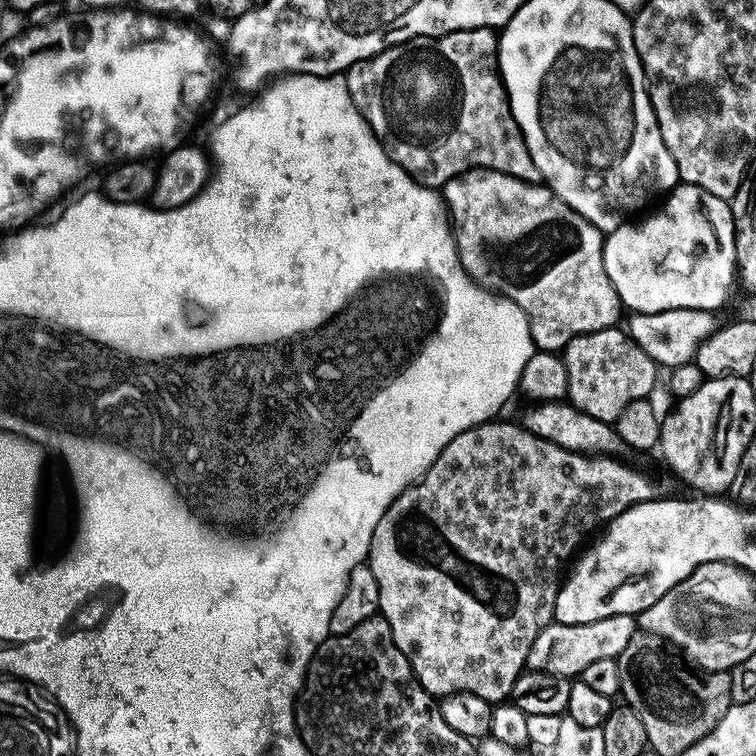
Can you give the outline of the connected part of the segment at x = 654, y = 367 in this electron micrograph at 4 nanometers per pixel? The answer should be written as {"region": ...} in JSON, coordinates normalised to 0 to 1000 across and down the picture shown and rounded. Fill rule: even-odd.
{"region":[[[819,433],[798,434],[762,444],[743,462],[751,496],[750,528],[765,542],[810,561],[836,529],[861,525],[868,513],[870,483]]]}

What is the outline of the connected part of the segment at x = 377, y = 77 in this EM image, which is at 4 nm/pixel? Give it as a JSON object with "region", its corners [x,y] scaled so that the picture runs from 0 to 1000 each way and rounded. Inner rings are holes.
{"region":[[[612,37],[611,40],[606,40],[604,42],[597,42],[595,45],[590,45],[589,48],[575,46],[573,49],[569,48],[552,48],[548,53],[538,53],[534,58],[524,58],[520,63],[512,63],[511,66],[505,66],[499,71],[499,74],[493,74],[489,81],[489,89],[492,89],[492,106],[495,110],[503,115],[503,132],[508,136],[508,153],[513,157],[513,185],[511,180],[511,194],[513,202],[519,205],[519,210],[524,212],[529,216],[530,220],[536,222],[538,228],[542,229],[544,233],[549,233],[552,238],[556,239],[557,243],[563,243],[567,246],[585,246],[591,238],[601,238],[604,233],[612,233],[616,228],[623,228],[626,225],[639,225],[642,222],[653,222],[657,225],[665,224],[668,221],[667,217],[671,212],[688,212],[694,210],[696,197],[693,194],[693,179],[688,175],[688,168],[685,167],[685,161],[680,156],[680,151],[675,146],[675,140],[672,139],[672,126],[667,122],[667,111],[661,106],[661,97],[656,87],[656,60],[659,57],[659,48],[652,38],[648,37]]]}

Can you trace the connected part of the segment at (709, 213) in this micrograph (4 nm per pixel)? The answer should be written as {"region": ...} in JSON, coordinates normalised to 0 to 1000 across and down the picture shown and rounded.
{"region":[[[903,241],[882,255],[878,267],[847,298],[821,295],[803,308],[802,362],[817,377],[824,406],[836,407],[831,410],[837,414],[898,407],[946,414],[962,399],[968,374],[976,370],[967,269]]]}

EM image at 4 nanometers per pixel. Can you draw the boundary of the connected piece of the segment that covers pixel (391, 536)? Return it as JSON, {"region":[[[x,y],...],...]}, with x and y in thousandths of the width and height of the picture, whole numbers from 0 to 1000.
{"region":[[[659,558],[634,561],[631,566],[606,574],[606,579],[601,579],[601,585],[595,585],[595,590],[590,590],[590,595],[579,601],[579,606],[563,628],[557,630],[515,669],[511,680],[505,680],[505,690],[500,690],[495,701],[495,712],[484,742],[500,770],[501,813],[507,815],[516,828],[526,857],[545,874],[545,885],[562,913],[574,923],[602,921],[610,915],[627,918],[652,934],[676,922],[680,902],[689,889],[694,888],[701,854],[706,854],[706,847],[712,844],[714,835],[731,824],[743,758],[774,718],[771,714],[788,697],[792,700],[800,690],[811,688],[819,677],[825,677],[833,669],[854,664],[869,655],[866,643],[849,626],[840,624],[831,614],[824,614],[824,607],[811,606],[803,601],[758,598],[722,579],[708,577],[705,571],[697,571],[687,560],[656,560]]]}

